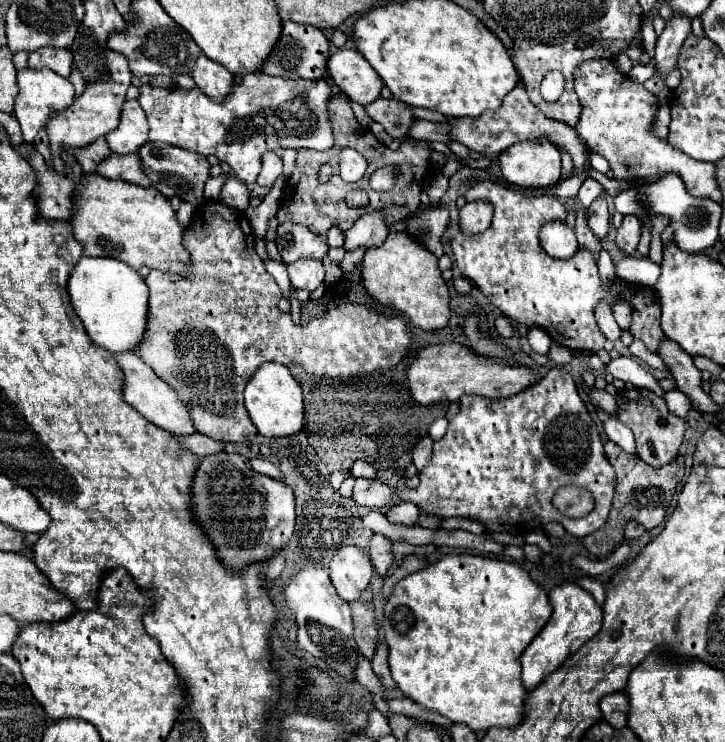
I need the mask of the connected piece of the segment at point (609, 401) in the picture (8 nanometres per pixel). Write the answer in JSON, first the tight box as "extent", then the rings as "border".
{"extent":[588,389,614,417],"border":[[[592,389],[588,397],[590,397],[592,405],[596,405],[596,407],[602,407],[604,411],[608,411],[608,413],[614,417],[614,397],[612,397],[610,393],[606,393],[606,391],[600,391],[600,389]]]}

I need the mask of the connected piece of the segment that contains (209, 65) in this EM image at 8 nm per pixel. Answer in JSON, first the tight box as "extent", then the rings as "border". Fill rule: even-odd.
{"extent":[192,55,234,103],"border":[[[200,55],[196,59],[192,79],[196,81],[198,89],[202,89],[206,95],[210,95],[210,99],[214,99],[216,103],[222,103],[226,99],[226,95],[232,93],[232,85],[234,85],[232,73],[224,65],[210,61],[204,55]]]}

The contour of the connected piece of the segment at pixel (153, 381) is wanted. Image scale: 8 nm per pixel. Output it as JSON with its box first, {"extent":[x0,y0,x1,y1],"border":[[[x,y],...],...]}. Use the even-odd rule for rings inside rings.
{"extent":[116,353,196,435],"border":[[[134,353],[116,355],[116,361],[126,375],[126,383],[124,383],[126,403],[130,403],[150,423],[154,423],[160,429],[170,431],[172,435],[194,435],[196,433],[196,427],[188,413],[186,403],[182,403],[182,399],[172,391],[172,387],[168,387],[168,383],[164,383],[138,355],[134,355]]]}

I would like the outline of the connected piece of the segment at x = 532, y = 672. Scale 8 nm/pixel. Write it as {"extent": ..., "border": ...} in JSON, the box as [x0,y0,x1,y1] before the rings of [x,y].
{"extent":[522,583,602,691],"border":[[[576,583],[556,585],[550,591],[550,603],[554,609],[552,617],[522,655],[522,681],[528,691],[536,689],[552,671],[556,671],[564,663],[566,657],[578,651],[602,627],[602,607],[594,601],[594,597],[586,589],[582,589]]]}

